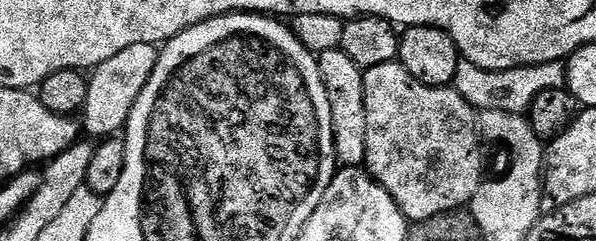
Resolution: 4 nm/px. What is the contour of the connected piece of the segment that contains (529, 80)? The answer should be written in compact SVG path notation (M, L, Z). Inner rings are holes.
M459 60L453 88L463 95L466 102L479 112L502 111L525 114L531 102L542 91L562 89L566 86L566 64L550 61L548 64L525 65L522 68L505 69L502 72L488 72L478 68L471 61Z

